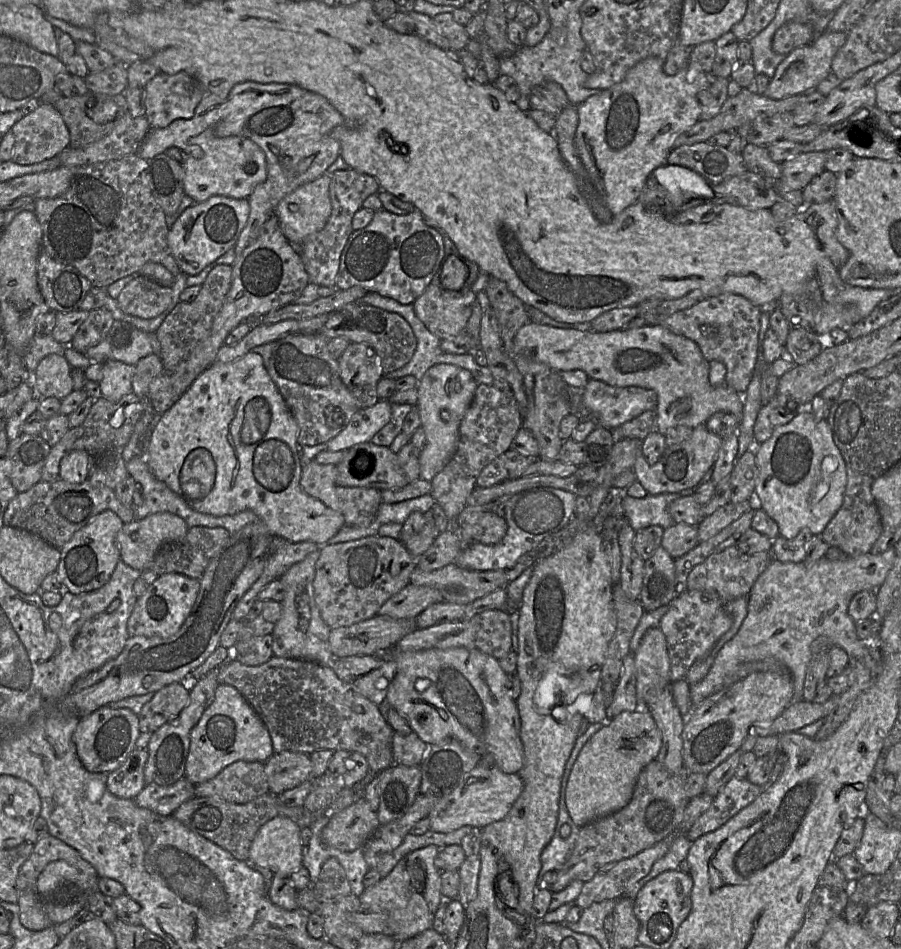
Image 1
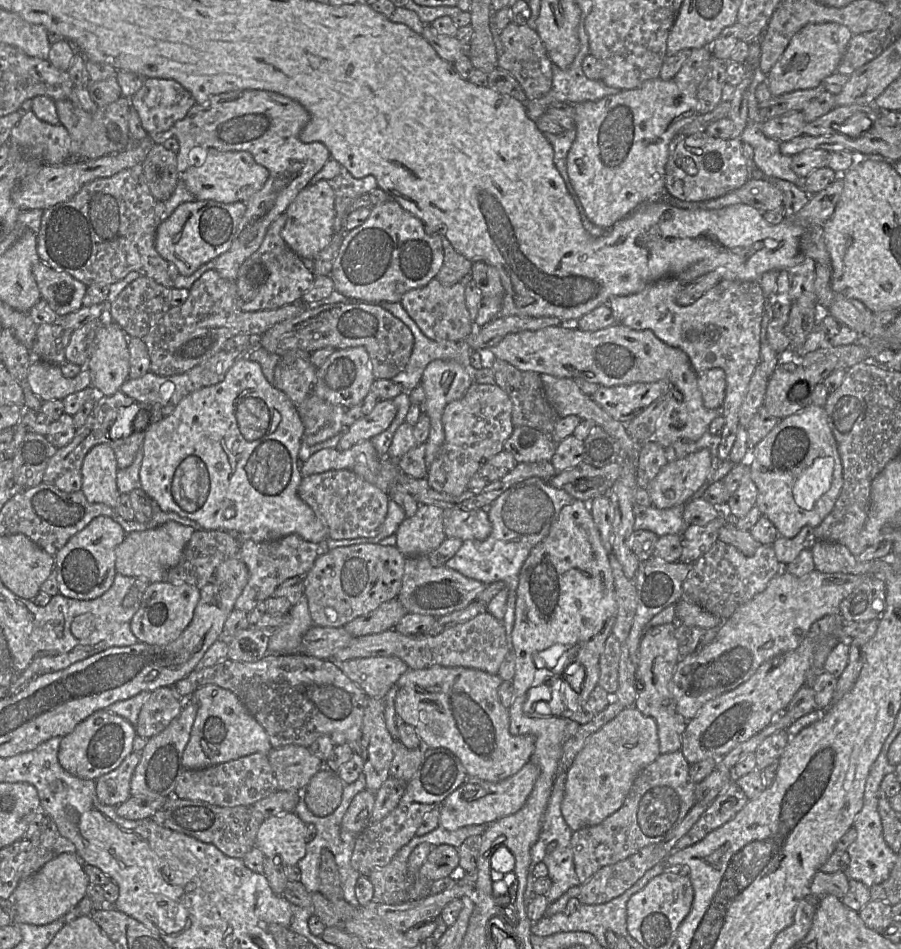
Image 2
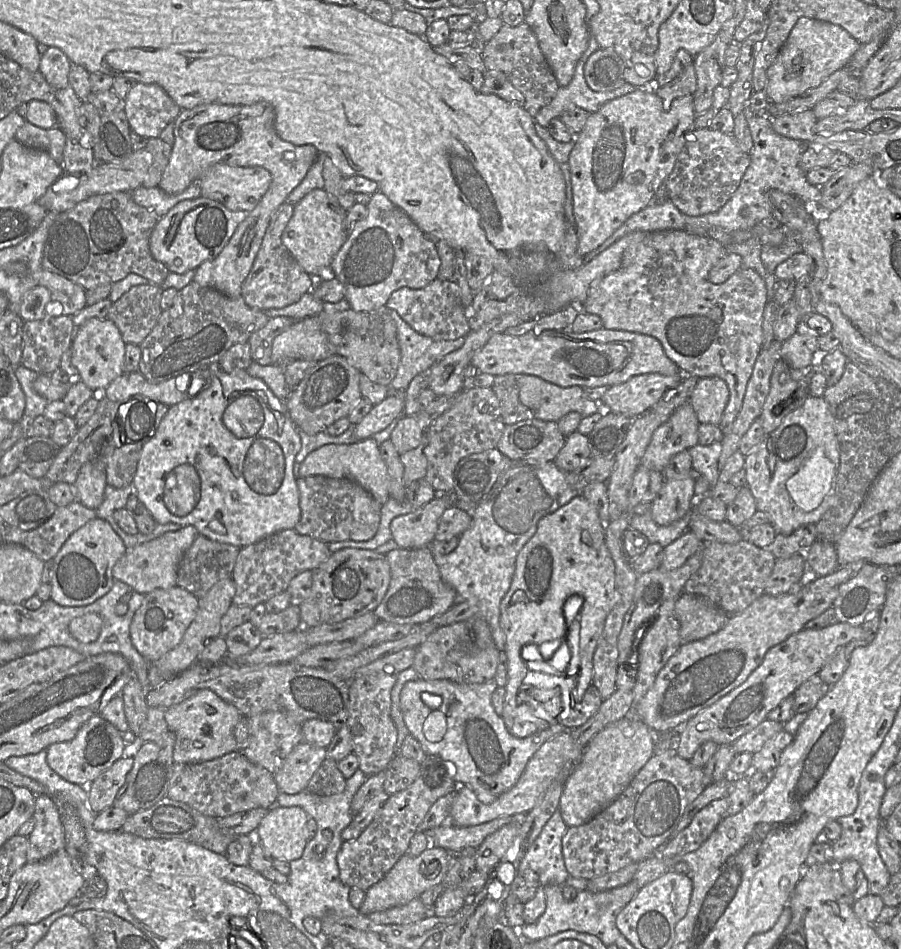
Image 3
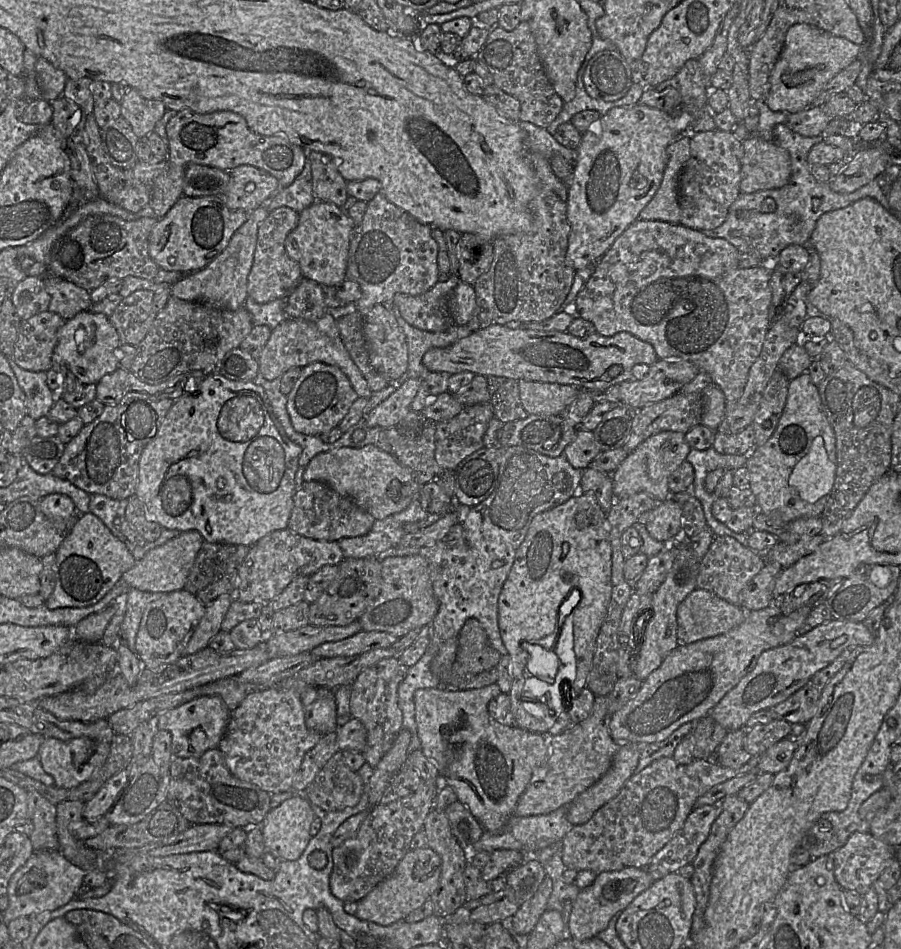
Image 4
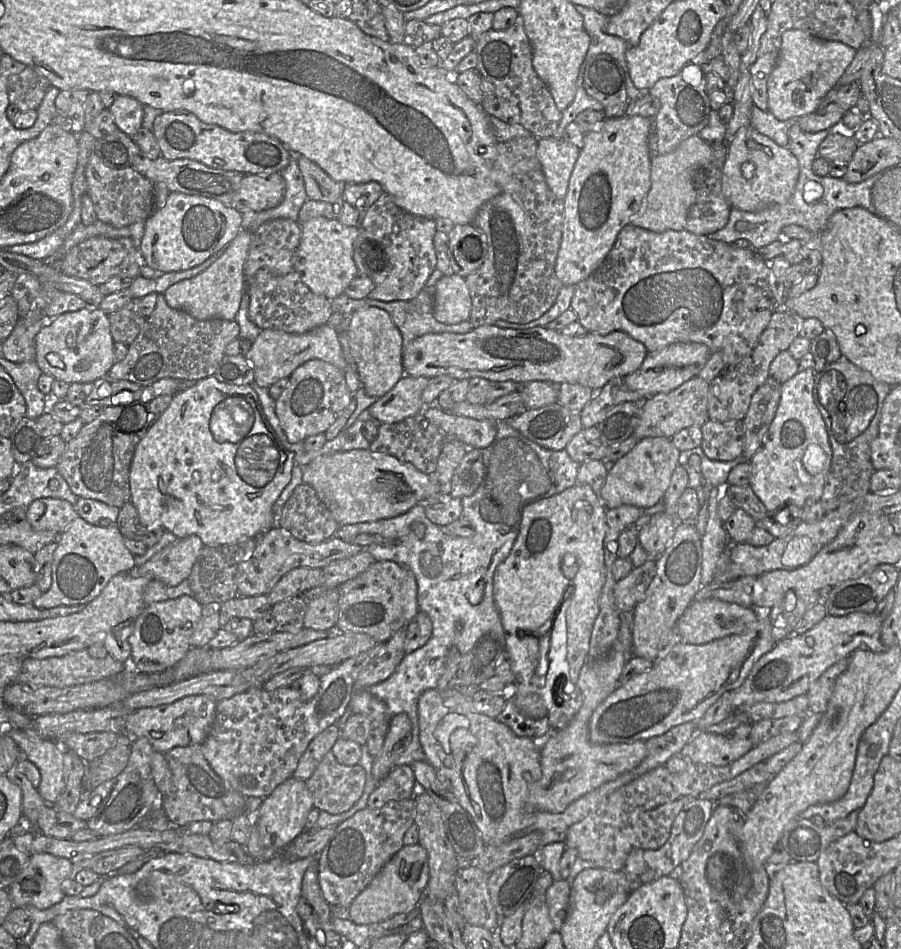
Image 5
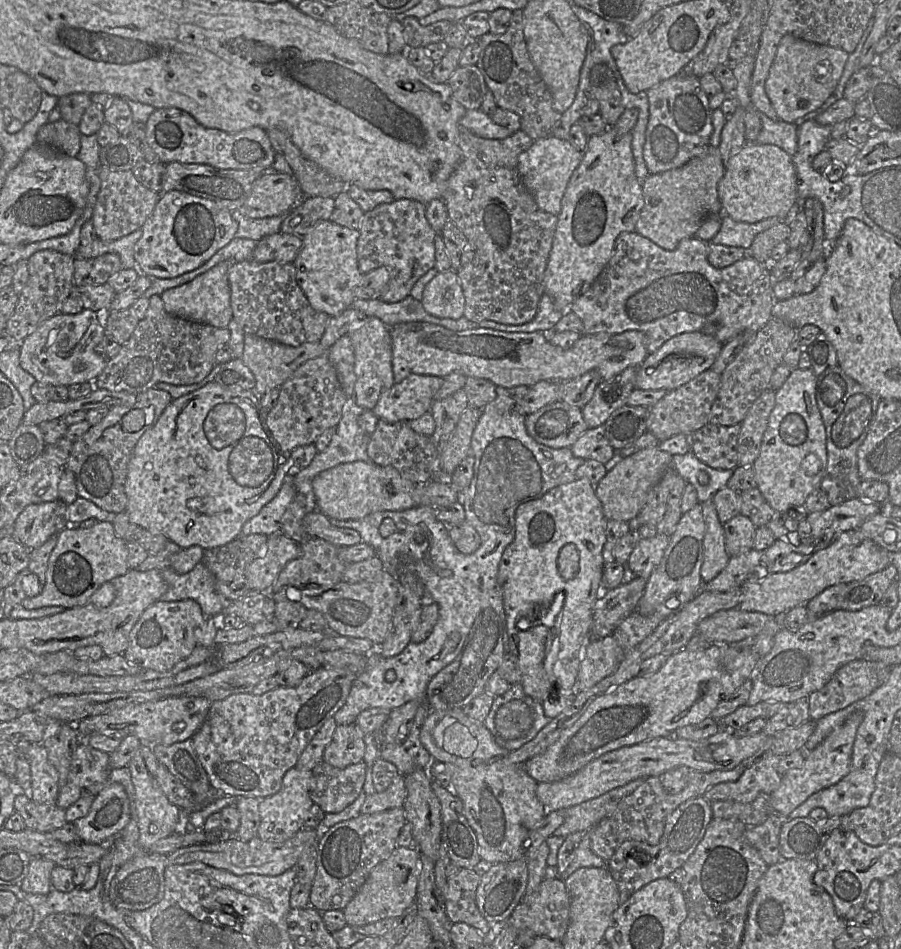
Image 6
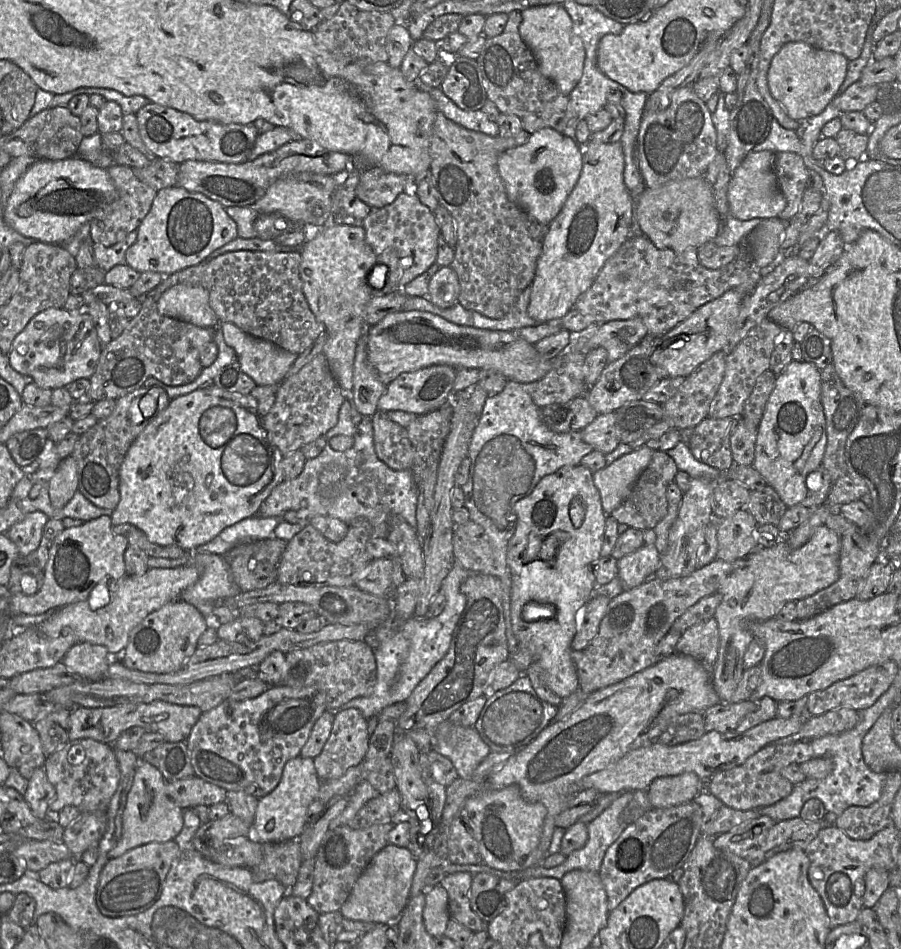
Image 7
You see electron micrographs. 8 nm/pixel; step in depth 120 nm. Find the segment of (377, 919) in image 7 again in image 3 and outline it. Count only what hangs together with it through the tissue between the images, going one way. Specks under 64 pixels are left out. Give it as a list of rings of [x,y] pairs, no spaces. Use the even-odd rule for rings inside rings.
[[[433,844],[418,856],[405,853],[378,883],[365,891],[365,898],[358,909],[359,912],[369,915],[419,898],[425,890],[442,882],[448,871],[449,856],[449,851]]]

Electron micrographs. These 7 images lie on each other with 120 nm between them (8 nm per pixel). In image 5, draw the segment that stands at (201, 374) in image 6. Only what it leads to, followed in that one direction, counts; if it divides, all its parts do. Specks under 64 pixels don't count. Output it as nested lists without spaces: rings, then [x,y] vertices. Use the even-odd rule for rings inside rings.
[[[159,294],[154,311],[135,340],[128,345],[126,357],[112,365],[107,377],[144,387],[164,378],[199,381],[214,375],[225,355],[226,346],[239,337],[239,331],[235,320],[197,320],[185,311],[169,307],[164,295]]]

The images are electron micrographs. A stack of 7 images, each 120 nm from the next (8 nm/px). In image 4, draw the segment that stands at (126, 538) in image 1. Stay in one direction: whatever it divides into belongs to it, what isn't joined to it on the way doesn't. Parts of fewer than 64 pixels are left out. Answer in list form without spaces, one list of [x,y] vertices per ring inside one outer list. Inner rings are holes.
[[[196,530],[181,532],[177,537],[147,552],[132,568],[122,574],[121,581],[128,589],[136,588],[147,592],[169,593],[182,590],[203,542],[201,534]]]

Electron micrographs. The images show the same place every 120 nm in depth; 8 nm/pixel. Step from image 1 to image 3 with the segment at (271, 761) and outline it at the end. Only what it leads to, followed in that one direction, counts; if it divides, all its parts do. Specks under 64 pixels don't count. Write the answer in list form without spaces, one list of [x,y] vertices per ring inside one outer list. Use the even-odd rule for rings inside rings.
[[[305,740],[297,744],[281,768],[274,773],[280,792],[296,794],[305,791],[310,779],[326,758],[326,748]]]

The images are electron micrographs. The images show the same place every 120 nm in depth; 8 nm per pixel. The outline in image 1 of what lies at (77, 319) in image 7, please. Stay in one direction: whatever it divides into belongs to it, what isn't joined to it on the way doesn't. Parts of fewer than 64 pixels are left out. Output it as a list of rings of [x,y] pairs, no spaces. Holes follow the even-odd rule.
[[[107,360],[102,365],[102,379],[99,382],[102,396],[111,402],[118,402],[133,391],[132,380],[135,366],[117,360]]]

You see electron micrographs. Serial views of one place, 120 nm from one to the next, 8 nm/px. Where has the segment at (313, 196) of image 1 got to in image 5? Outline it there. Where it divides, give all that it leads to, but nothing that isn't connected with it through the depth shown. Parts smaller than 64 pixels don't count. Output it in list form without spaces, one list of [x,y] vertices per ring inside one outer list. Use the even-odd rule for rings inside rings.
[[[312,218],[300,224],[301,239],[294,254],[294,270],[312,292],[330,301],[345,292],[358,275],[354,261],[354,242],[359,229],[342,224],[338,219]]]

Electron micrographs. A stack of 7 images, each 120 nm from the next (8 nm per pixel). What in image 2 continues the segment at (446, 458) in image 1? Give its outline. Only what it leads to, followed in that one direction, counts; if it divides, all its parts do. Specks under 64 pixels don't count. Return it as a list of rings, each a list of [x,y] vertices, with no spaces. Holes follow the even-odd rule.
[[[434,360],[426,366],[421,379],[421,385],[424,388],[426,398],[420,406],[421,412],[426,413],[430,419],[430,431],[426,441],[425,452],[427,472],[445,441],[445,432],[442,424],[444,408],[448,403],[462,398],[472,384],[471,378],[465,368],[455,361]]]

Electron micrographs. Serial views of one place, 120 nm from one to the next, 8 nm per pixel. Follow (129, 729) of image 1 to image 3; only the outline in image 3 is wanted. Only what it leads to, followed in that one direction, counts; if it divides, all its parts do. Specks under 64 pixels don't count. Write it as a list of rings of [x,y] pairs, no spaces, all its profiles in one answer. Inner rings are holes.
[[[100,714],[87,720],[71,740],[53,743],[46,751],[48,766],[64,780],[80,786],[88,786],[115,761],[129,754],[121,732]]]

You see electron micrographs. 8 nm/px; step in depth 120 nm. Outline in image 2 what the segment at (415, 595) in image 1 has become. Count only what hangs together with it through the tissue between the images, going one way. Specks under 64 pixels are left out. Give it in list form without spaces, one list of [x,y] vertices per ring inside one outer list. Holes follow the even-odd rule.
[[[394,598],[381,604],[375,610],[348,622],[344,625],[344,629],[354,638],[379,634],[393,629],[406,614],[406,609],[397,598]]]

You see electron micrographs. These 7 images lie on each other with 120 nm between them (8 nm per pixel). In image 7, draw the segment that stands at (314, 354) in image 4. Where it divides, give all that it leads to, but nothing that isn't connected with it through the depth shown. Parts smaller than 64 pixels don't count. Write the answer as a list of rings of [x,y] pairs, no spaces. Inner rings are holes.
[[[219,322],[219,328],[225,343],[236,352],[242,371],[257,385],[279,385],[298,357],[298,354],[242,331],[233,323]]]

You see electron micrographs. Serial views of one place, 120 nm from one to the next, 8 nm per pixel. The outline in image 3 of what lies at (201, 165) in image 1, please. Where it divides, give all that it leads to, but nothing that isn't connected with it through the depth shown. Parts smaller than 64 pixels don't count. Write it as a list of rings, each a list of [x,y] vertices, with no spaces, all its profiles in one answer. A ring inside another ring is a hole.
[[[224,163],[209,166],[200,176],[197,183],[201,195],[223,204],[230,211],[252,211],[264,196],[271,184],[270,172],[260,166],[240,167]]]

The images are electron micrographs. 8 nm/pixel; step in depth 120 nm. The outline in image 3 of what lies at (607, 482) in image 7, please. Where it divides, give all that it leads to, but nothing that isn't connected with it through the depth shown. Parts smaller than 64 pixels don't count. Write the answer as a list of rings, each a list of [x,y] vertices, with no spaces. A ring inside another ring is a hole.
[[[685,402],[653,433],[640,468],[663,472],[671,458],[698,444],[700,422],[690,403]]]

